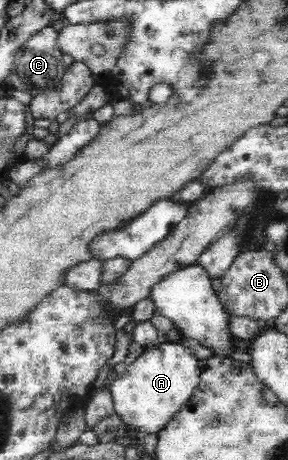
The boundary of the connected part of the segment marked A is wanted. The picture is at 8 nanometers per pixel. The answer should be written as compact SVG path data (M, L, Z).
M166 341L152 348L145 348L136 361L120 367L117 378L109 383L115 413L123 420L125 427L131 426L132 430L139 433L140 436L157 433L174 417L174 413L180 411L187 399L190 399L199 384L200 374L199 357L184 343Z

